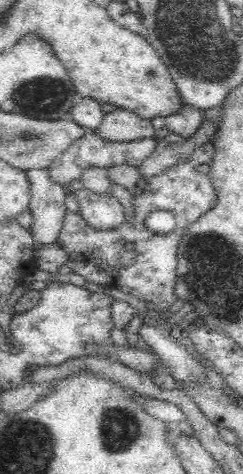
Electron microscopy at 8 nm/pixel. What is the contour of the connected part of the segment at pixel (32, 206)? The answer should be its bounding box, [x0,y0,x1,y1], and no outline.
[26,168,66,244]

